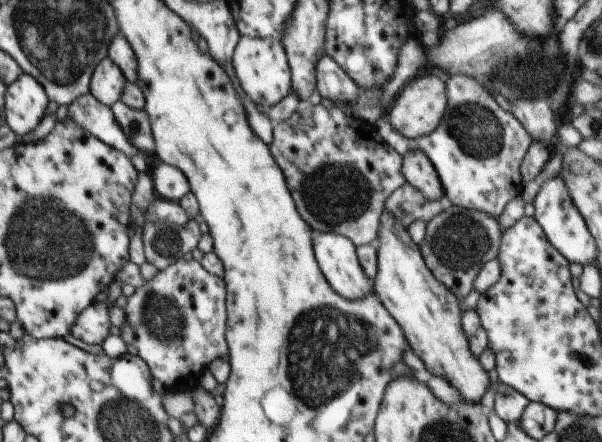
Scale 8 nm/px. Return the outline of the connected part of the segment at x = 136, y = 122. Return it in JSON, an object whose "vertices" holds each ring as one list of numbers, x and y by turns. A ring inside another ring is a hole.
{"vertices":[[121,100,110,107,132,146,147,155,156,155,156,142,148,112,145,109,131,108]]}

